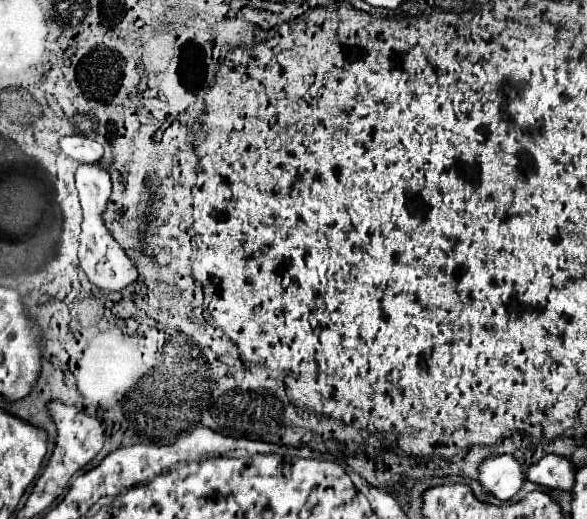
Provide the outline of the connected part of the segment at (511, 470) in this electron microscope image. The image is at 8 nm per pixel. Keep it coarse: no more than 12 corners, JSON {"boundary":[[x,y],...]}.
{"boundary":[[512,454],[480,466],[484,490],[510,500],[526,482],[530,464]]}

